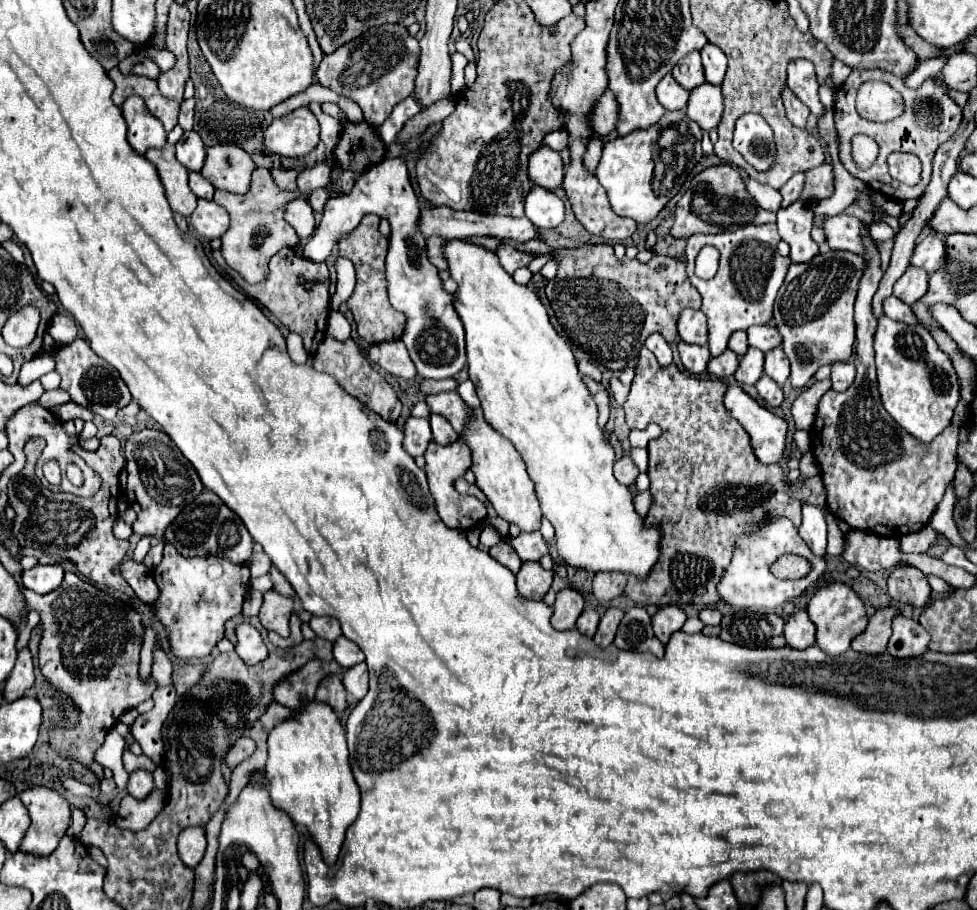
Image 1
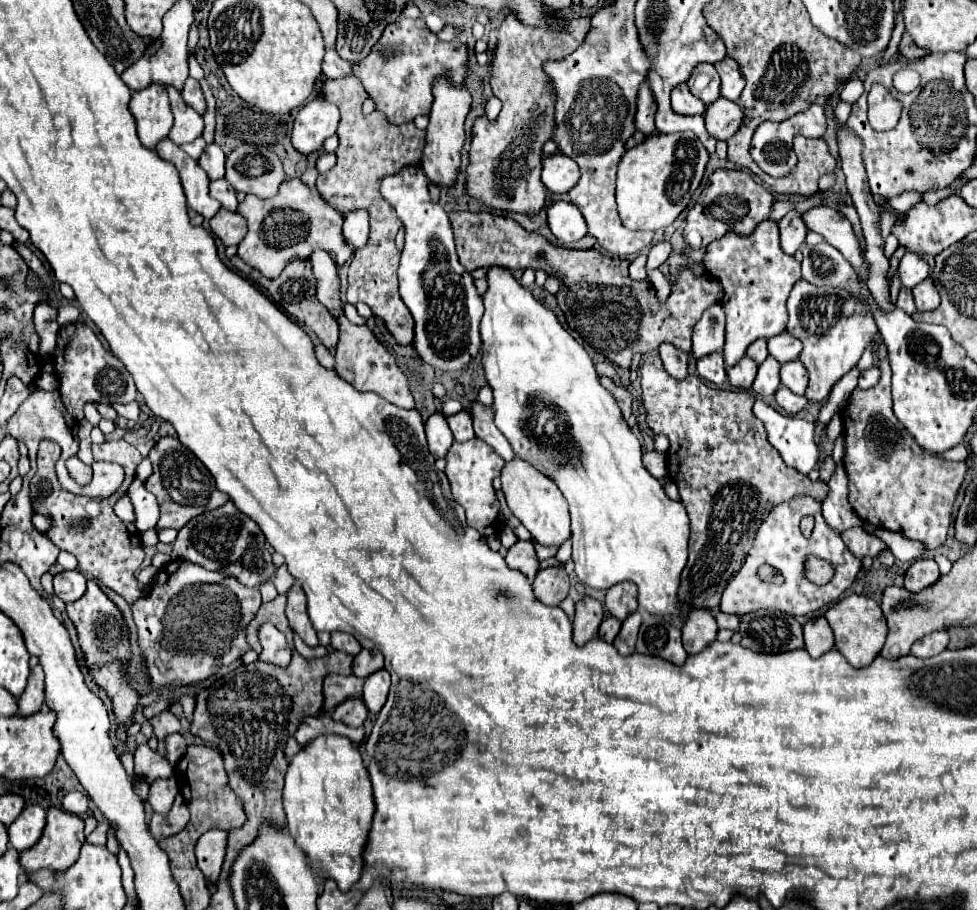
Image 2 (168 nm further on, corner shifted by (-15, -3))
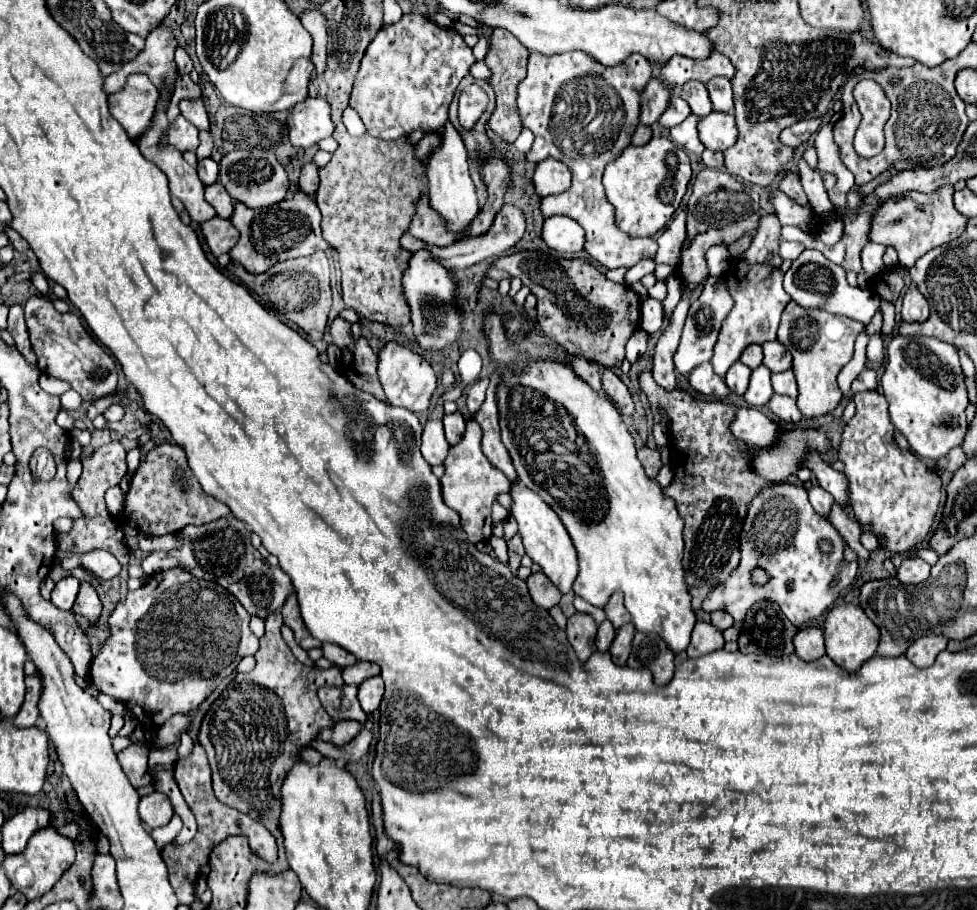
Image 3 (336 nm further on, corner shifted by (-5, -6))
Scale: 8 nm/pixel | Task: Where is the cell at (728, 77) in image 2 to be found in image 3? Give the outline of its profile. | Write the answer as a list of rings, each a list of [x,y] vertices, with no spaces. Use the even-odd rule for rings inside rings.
[[[713,78],[707,82],[707,92],[713,104],[713,110],[719,112],[733,112],[733,92],[731,92],[731,82],[727,78]]]

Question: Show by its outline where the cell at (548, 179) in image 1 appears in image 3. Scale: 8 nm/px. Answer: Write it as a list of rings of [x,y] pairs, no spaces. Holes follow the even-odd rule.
[[[547,158],[537,164],[533,174],[533,184],[541,198],[551,194],[561,194],[571,186],[571,172],[563,162]]]

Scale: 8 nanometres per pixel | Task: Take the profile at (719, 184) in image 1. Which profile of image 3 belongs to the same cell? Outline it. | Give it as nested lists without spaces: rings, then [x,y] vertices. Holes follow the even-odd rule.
[[[705,168],[697,174],[687,210],[689,212],[687,212],[687,240],[685,240],[685,246],[689,246],[689,242],[697,234],[705,232],[707,228],[723,228],[731,222],[737,222],[737,220],[747,218],[749,214],[757,212],[759,210],[759,194],[751,186],[745,186],[739,180],[735,180],[733,176],[729,176],[727,172]]]

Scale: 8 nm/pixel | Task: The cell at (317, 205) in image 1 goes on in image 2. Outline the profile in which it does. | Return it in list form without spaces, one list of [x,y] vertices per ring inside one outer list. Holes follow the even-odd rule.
[[[287,179],[279,187],[279,193],[271,199],[259,199],[255,195],[245,195],[237,211],[247,219],[249,231],[239,243],[239,257],[253,269],[257,269],[267,279],[277,279],[291,259],[307,259],[311,251],[325,249],[335,255],[336,270],[353,255],[341,237],[343,217],[337,209],[331,209],[315,187],[305,187],[299,179]]]

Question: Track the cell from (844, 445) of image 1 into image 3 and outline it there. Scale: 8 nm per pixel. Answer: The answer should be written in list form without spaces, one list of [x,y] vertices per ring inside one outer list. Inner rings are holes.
[[[879,392],[855,394],[853,402],[857,412],[847,422],[839,448],[839,460],[845,464],[849,478],[853,512],[857,522],[871,524],[875,534],[883,534],[883,548],[889,552],[907,552],[931,530],[941,498],[941,478],[913,452],[897,446],[887,400]]]

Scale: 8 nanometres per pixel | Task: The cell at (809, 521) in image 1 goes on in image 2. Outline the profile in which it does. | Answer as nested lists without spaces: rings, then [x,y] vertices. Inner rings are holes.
[[[835,465],[835,471],[829,479],[829,489],[829,495],[823,501],[823,517],[827,525],[831,525],[831,529],[837,533],[843,533],[855,525],[863,525],[847,501],[847,473],[843,465]]]

